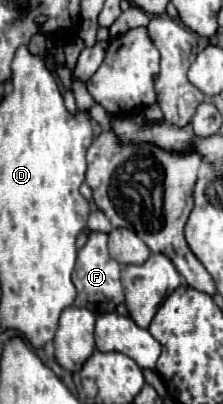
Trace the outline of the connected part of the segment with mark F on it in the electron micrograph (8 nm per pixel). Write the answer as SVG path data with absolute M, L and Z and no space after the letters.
M87 232L87 244L77 254L77 264L73 272L73 284L77 288L75 306L87 308L95 314L103 314L107 310L115 310L123 302L123 288L119 282L121 266L107 252L107 234L103 232Z

